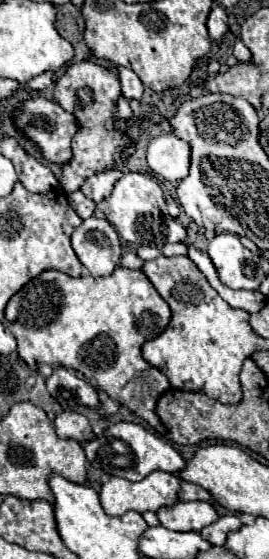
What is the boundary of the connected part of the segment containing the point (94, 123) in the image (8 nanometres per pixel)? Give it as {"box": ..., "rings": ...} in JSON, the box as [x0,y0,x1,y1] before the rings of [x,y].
{"box":[55,60,129,194],"rings":[[[91,60],[71,64],[67,72],[57,80],[55,100],[67,112],[71,112],[79,120],[79,126],[81,126],[81,130],[73,138],[73,158],[63,168],[63,174],[59,178],[59,188],[65,190],[67,194],[79,190],[85,178],[89,178],[91,174],[109,170],[121,156],[121,150],[129,144],[129,138],[125,136],[125,132],[115,130],[117,116],[113,108],[119,96],[121,96],[121,84],[119,84],[117,74]]]}

